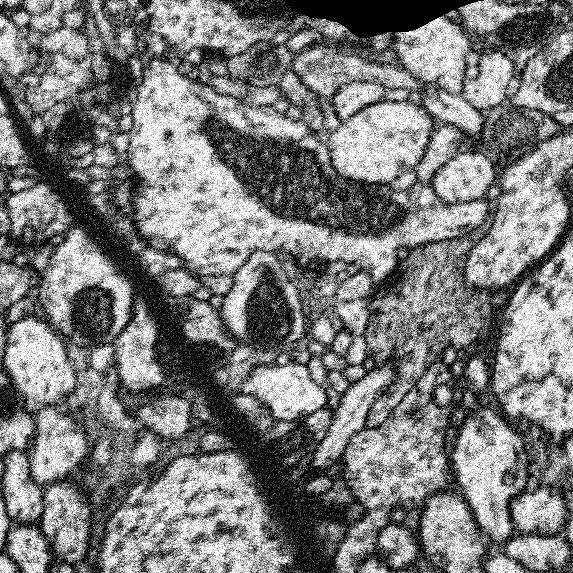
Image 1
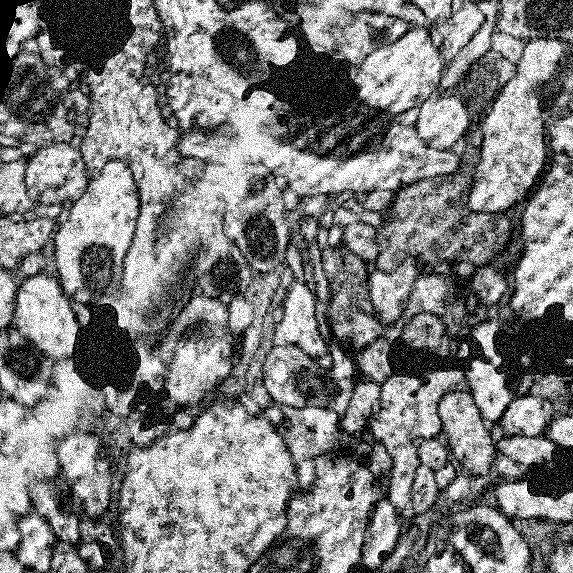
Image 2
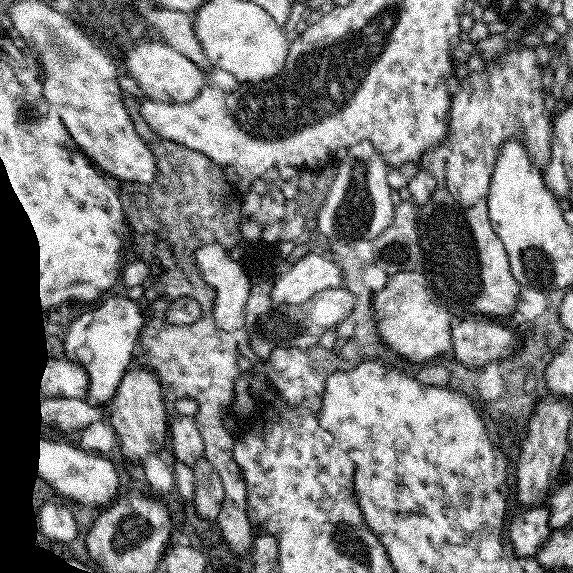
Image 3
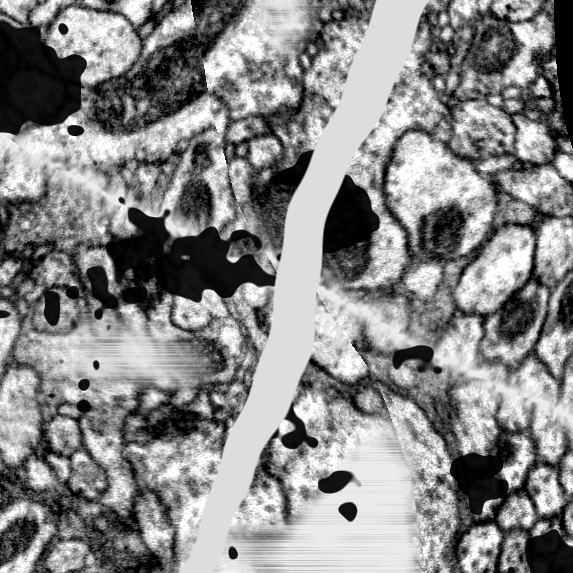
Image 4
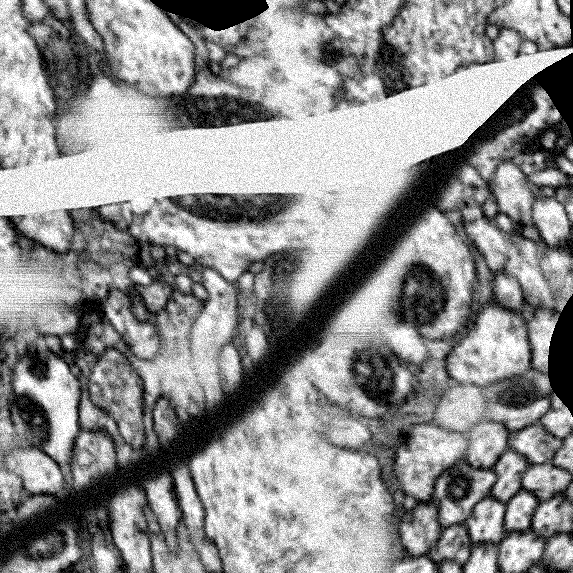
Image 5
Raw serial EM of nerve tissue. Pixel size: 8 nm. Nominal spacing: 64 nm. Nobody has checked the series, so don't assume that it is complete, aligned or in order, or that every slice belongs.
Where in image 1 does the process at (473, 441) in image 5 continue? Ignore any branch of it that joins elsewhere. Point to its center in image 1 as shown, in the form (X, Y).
(23, 500)

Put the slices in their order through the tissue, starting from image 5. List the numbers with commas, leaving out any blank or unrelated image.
5, 2, 4, 3, 1

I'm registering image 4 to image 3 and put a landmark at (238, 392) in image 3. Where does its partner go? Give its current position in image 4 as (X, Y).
(131, 402)

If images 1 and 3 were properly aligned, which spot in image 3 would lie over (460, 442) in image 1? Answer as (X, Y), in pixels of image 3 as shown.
(133, 333)

